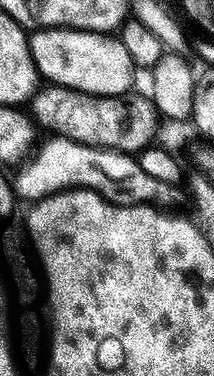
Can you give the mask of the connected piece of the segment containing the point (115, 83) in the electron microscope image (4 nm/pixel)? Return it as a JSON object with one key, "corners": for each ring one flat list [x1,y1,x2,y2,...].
{"corners":[[40,28,33,31,28,38,28,45,36,63,36,71,45,81,61,88,73,88,95,96,122,96,133,91,132,79,138,75,130,54,126,54,126,46,122,46,119,38,102,32,83,32,77,28]]}

